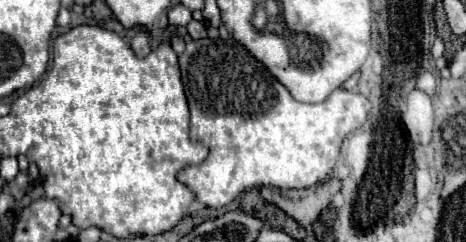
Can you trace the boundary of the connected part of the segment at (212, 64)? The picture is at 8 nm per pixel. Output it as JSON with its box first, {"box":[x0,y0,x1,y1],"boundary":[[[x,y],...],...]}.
{"box":[176,40,370,208],"boundary":[[[190,40],[186,50],[178,56],[182,84],[190,106],[190,140],[208,148],[208,156],[202,164],[184,166],[176,178],[188,186],[196,200],[206,208],[222,208],[230,204],[244,190],[256,186],[276,188],[310,188],[324,182],[338,158],[340,144],[352,130],[366,122],[370,102],[366,96],[338,88],[320,104],[304,104],[290,96],[290,92],[270,76],[270,72],[236,40]]]}

